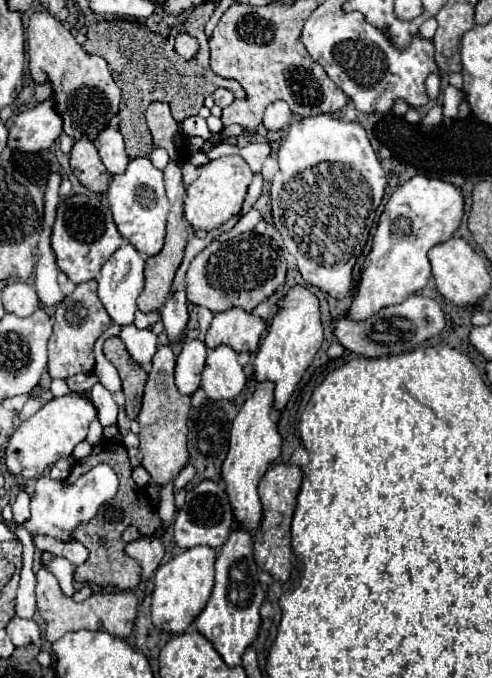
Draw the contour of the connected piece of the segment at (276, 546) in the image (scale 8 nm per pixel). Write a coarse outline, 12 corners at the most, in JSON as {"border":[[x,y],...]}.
{"border":[[279,463],[259,481],[259,569],[285,583],[301,469]]}

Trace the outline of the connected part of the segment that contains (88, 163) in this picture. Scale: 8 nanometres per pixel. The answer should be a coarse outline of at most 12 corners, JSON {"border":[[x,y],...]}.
{"border":[[83,135],[71,149],[75,177],[105,193],[111,173],[93,141]]}

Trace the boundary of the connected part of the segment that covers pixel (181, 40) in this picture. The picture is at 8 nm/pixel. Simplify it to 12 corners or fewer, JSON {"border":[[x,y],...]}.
{"border":[[179,33],[175,50],[184,59],[197,53],[197,41],[187,33]]}

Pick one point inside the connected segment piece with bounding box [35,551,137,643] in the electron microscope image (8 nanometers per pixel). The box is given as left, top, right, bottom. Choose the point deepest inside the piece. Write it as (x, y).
(115, 612)

